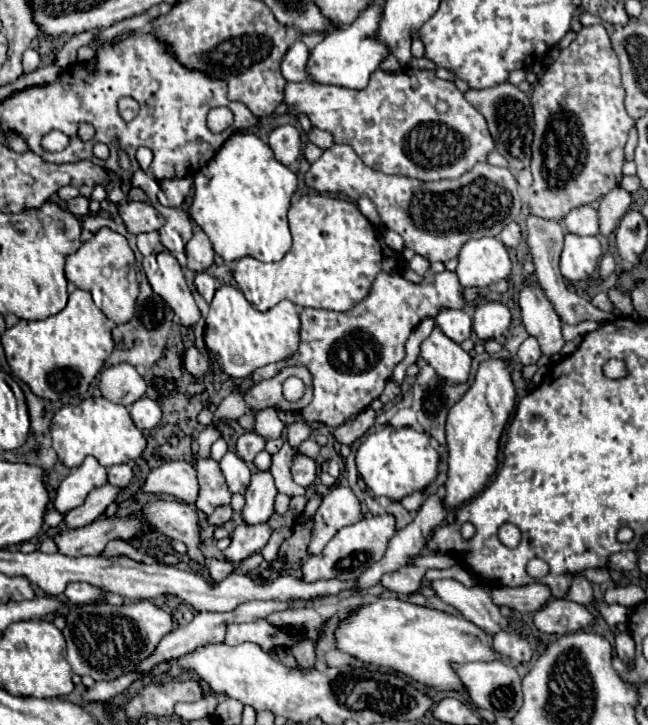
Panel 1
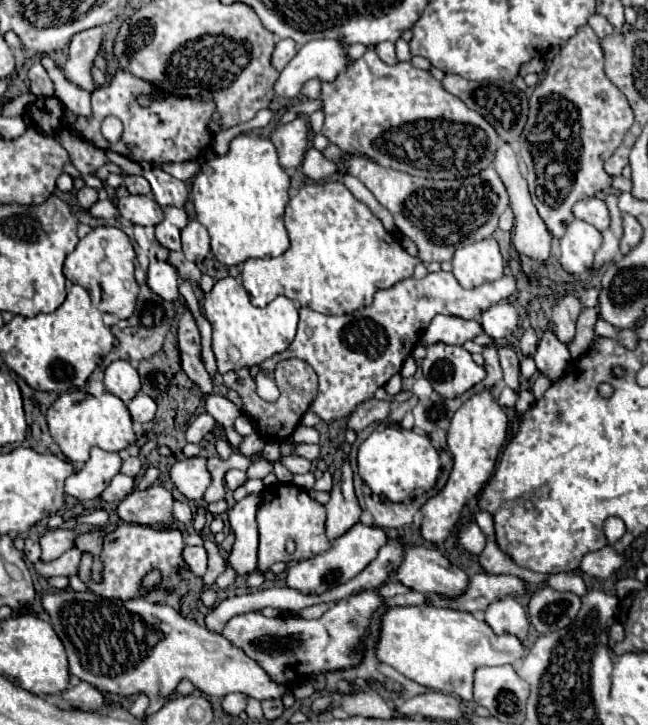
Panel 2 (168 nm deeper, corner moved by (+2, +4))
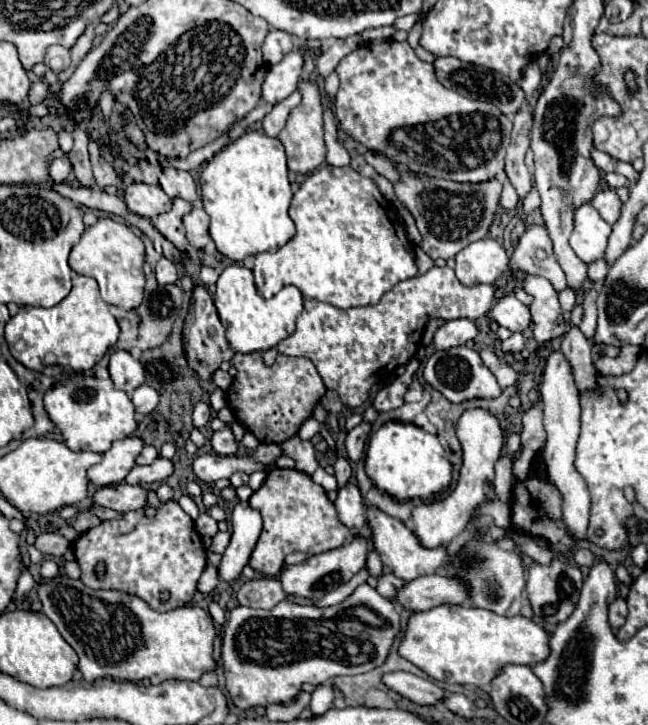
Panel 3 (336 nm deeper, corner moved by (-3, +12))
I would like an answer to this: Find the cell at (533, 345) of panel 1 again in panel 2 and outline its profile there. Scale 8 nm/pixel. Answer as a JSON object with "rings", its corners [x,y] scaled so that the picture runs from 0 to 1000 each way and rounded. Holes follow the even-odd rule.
{"rings":[[[815,452],[802,469],[802,483],[809,491],[824,491],[827,480],[830,480],[830,461],[824,452]]]}

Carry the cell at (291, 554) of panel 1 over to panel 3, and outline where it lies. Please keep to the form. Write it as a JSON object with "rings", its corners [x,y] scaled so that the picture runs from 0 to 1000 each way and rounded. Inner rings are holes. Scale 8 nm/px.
{"rings":[[[418,648],[406,670],[384,687],[384,695],[406,712],[406,734],[384,781],[406,794],[427,794],[437,786],[440,767],[449,761],[471,761],[477,767],[505,761],[523,756],[542,739],[542,731],[523,720],[517,698],[502,676],[461,648]]]}

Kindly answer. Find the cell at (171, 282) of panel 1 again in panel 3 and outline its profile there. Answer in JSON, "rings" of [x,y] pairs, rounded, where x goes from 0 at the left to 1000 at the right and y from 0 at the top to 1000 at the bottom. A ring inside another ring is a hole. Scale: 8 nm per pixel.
{"rings":[[[248,356],[239,367],[239,378],[242,378],[242,386],[245,392],[270,392],[276,386],[276,375],[273,375],[273,367],[270,361],[258,359],[258,356]]]}

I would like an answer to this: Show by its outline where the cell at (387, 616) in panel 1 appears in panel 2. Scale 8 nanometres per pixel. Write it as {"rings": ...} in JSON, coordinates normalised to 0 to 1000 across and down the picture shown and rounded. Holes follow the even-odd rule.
{"rings":[[[670,836],[602,839],[590,852],[586,888],[580,894],[586,913],[611,921],[620,932],[685,957],[707,957],[728,966],[731,927],[744,919],[793,916],[809,905],[809,888],[793,874],[762,874],[759,866],[725,844]]]}

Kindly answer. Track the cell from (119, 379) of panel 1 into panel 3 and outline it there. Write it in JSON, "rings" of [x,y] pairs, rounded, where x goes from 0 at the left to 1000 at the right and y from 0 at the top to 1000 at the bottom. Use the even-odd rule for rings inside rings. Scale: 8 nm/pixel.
{"rings":[[[177,483],[168,497],[168,516],[177,535],[202,543],[211,532],[224,527],[224,510],[215,497],[208,497],[193,483]]]}

